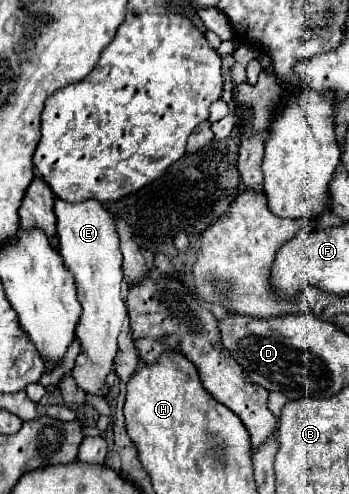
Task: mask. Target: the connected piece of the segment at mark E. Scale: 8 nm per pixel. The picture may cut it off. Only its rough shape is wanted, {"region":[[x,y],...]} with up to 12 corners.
{"region":[[55,200],[73,272],[73,378],[103,396],[127,318],[115,218]]}

